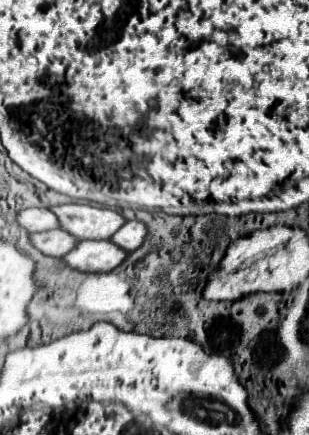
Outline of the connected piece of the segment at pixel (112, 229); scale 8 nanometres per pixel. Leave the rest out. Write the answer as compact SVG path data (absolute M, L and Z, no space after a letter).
M86 203L56 205L50 211L58 217L60 229L76 239L110 239L124 225L124 217L118 211Z

